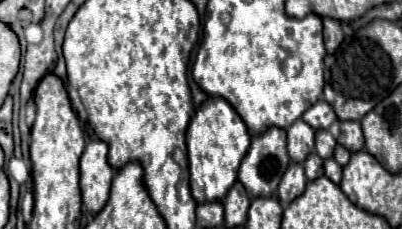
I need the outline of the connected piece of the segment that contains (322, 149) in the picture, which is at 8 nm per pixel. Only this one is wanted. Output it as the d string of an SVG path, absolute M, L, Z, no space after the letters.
M317 131L315 135L315 153L325 159L325 157L333 157L335 151L335 139L329 131Z

